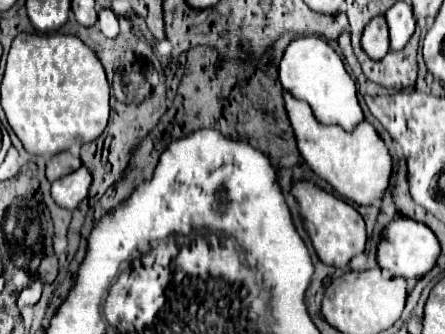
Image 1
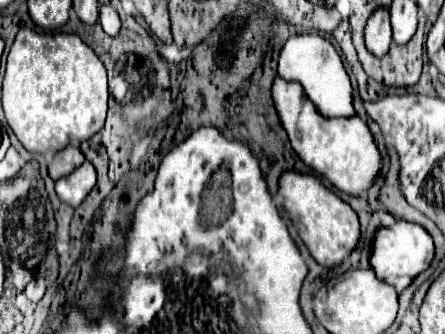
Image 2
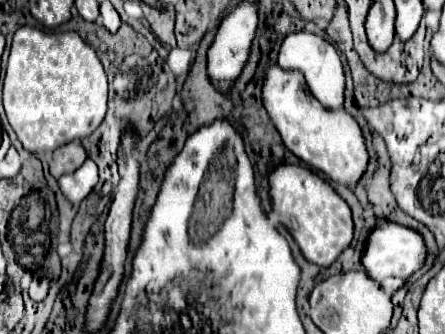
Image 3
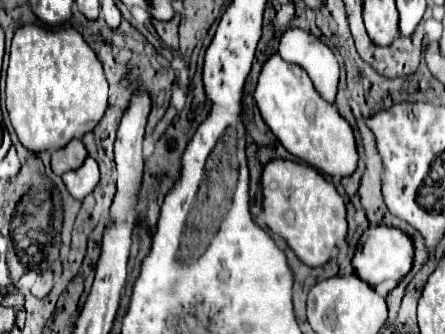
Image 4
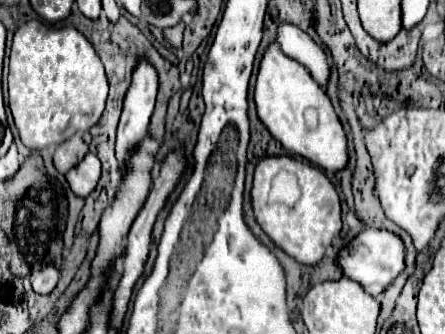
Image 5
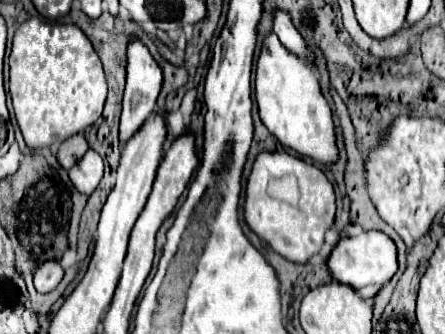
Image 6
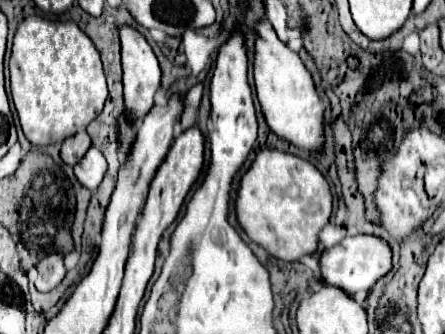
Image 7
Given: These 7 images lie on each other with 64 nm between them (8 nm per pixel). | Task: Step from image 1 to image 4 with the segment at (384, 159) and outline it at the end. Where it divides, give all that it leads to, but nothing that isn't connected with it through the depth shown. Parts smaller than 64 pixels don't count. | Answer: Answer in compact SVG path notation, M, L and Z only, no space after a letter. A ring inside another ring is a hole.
M278 54L268 58L260 72L254 98L264 122L290 154L302 158L312 168L334 180L342 180L356 172L358 148L350 122L338 112L336 106L318 96L308 74L300 66L284 62Z

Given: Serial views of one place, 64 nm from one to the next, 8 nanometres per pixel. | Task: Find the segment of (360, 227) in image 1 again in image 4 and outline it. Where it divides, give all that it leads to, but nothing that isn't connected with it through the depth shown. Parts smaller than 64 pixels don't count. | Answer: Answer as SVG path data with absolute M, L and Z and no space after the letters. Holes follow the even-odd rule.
M272 160L262 172L264 216L272 232L280 234L296 256L308 266L324 266L340 240L348 236L346 204L318 170L290 160Z

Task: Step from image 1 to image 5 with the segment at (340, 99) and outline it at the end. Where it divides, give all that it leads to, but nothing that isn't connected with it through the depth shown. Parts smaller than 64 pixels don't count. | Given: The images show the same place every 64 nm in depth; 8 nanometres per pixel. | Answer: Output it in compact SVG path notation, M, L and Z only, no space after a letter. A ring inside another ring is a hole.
M282 24L278 28L278 44L288 58L306 66L310 76L320 86L324 86L324 88L328 86L332 62L330 62L326 50L320 44L316 44L304 30L300 30L292 24Z

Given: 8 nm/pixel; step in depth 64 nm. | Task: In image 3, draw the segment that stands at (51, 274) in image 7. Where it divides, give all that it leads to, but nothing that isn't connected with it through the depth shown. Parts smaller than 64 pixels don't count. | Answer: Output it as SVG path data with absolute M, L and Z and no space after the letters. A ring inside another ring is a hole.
M48 278L34 279L31 283L28 293L31 299L36 302L42 301L50 288L50 280Z

